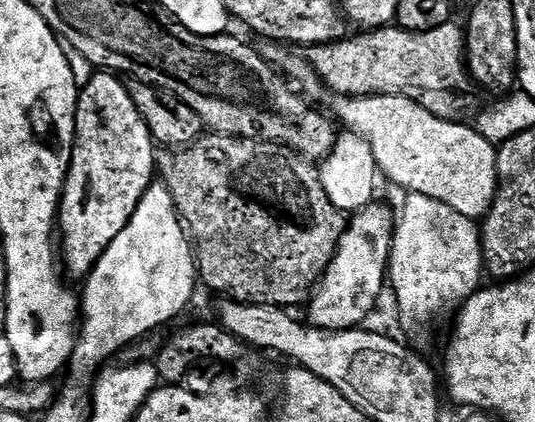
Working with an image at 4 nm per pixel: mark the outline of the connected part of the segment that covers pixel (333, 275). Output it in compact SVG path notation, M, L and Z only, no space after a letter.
M372 204L366 206L365 209L358 211L350 219L347 231L341 236L339 241L339 247L335 249L335 259L329 265L327 265L327 272L323 275L321 281L318 283L317 289L310 295L309 298L309 307L311 306L311 319L309 319L310 325L313 326L316 330L353 330L364 325L363 322L371 313L375 310L375 305L379 302L379 297L383 294L383 286L385 290L385 283L389 278L389 263L391 261L391 239L394 235L395 228L397 225L396 215L393 213L391 215L391 210L387 206L379 206L380 204Z

